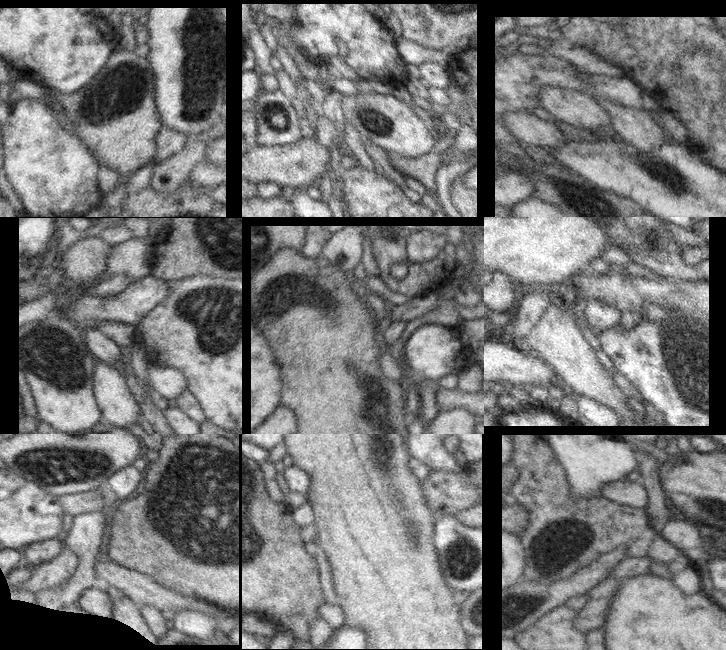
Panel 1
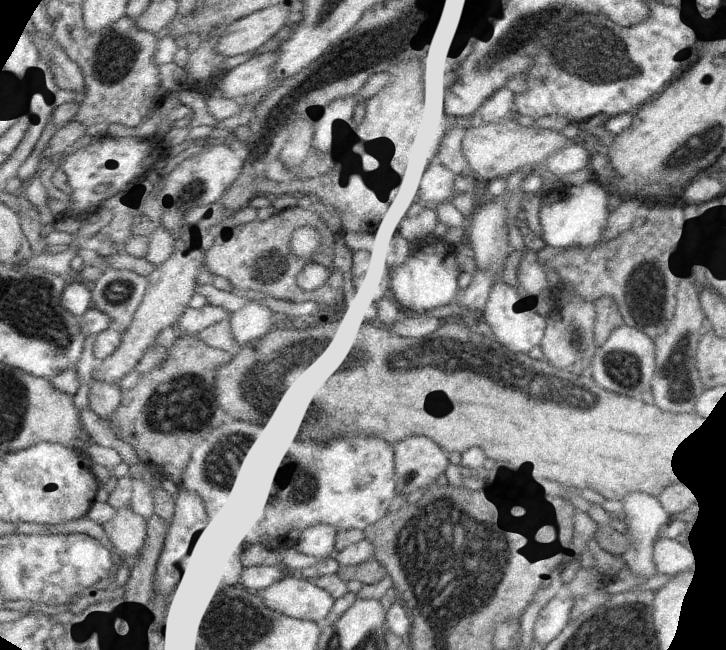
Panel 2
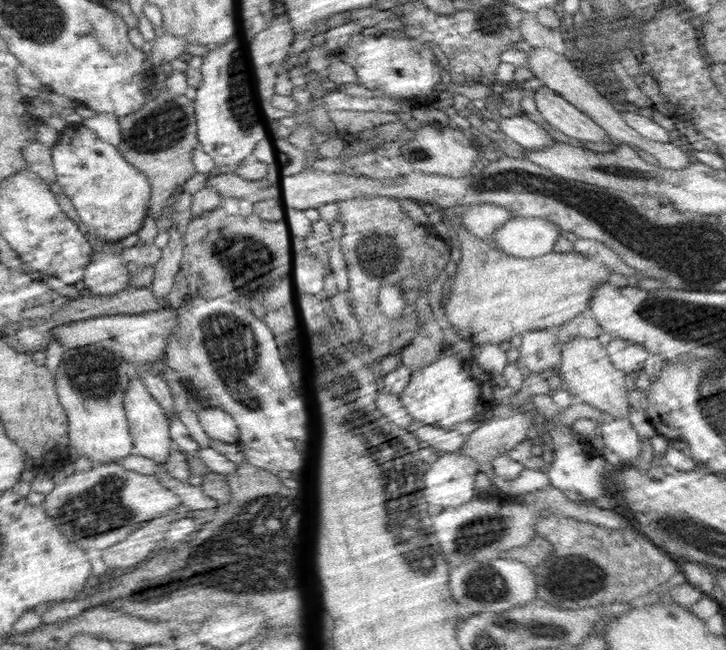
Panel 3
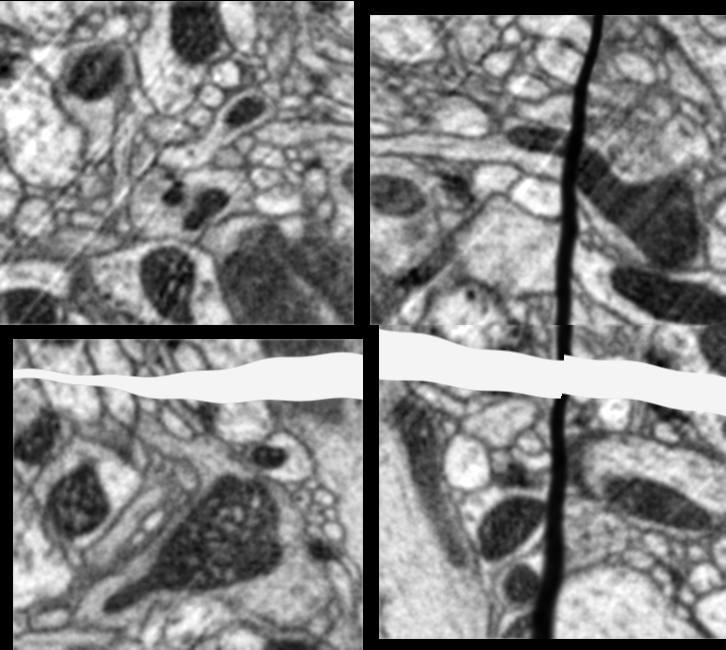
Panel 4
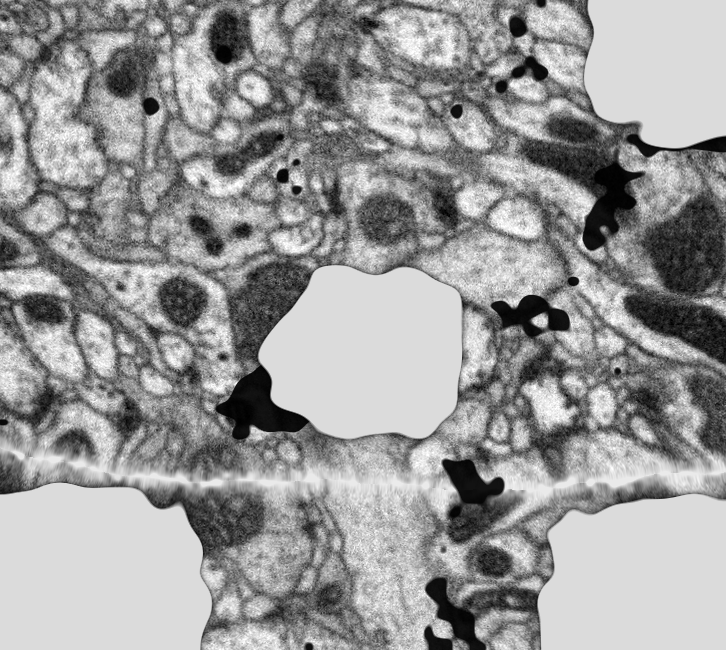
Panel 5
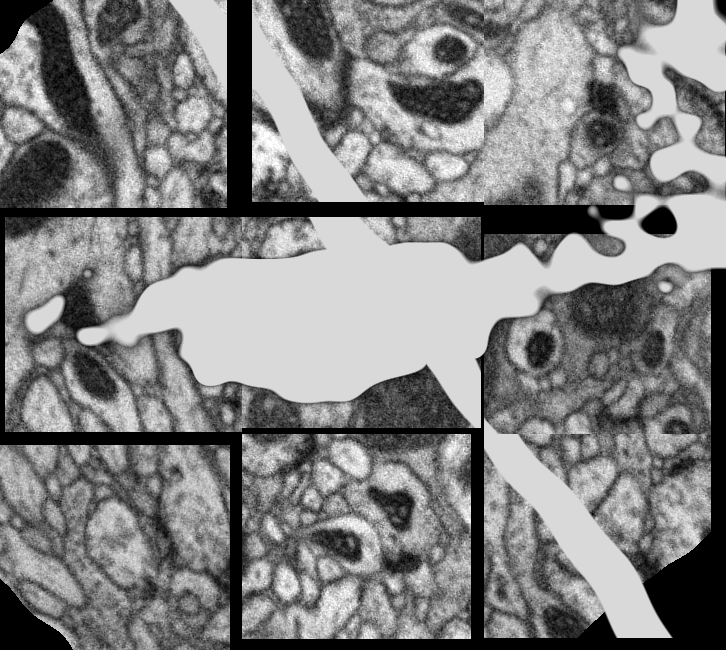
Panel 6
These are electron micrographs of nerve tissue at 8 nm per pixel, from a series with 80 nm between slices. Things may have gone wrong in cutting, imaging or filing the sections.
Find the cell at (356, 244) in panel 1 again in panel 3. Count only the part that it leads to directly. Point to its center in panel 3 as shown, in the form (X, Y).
(307, 274)

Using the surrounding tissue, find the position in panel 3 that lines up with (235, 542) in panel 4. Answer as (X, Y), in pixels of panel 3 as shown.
(276, 552)

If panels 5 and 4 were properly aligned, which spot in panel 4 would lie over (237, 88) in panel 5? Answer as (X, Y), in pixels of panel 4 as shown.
(203, 75)

